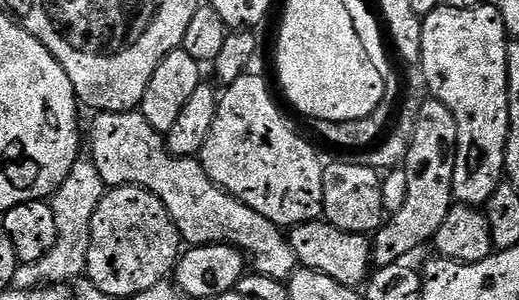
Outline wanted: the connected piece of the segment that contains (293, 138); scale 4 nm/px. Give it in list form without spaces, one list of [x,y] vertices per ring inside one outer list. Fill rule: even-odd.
[[[256,71],[239,77],[219,94],[220,106],[198,155],[201,167],[219,189],[246,203],[258,215],[281,227],[304,225],[324,215],[322,183],[325,162],[304,137],[292,130],[282,110],[276,106],[268,81]]]

